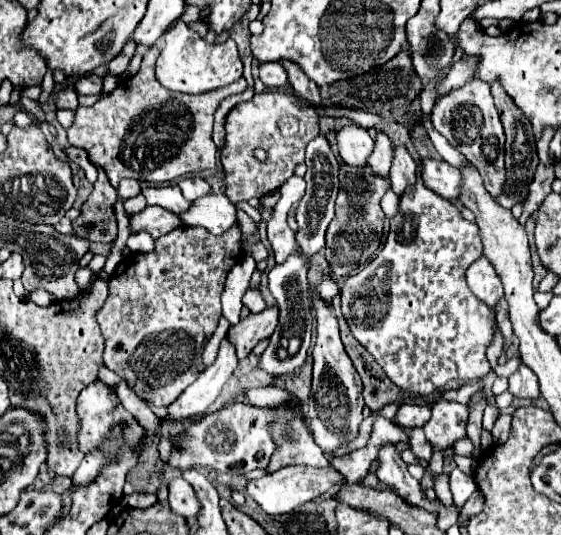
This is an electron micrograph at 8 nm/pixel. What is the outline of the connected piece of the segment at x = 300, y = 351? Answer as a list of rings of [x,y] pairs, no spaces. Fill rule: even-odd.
[[[296,253],[294,257],[288,257],[282,265],[274,265],[268,273],[268,289],[272,297],[276,299],[276,305],[280,309],[278,317],[278,327],[270,337],[268,349],[262,353],[260,367],[270,373],[270,375],[280,375],[280,373],[290,373],[296,367],[300,367],[308,355],[310,349],[310,337],[312,337],[312,301],[308,293],[308,263],[302,261]]]

